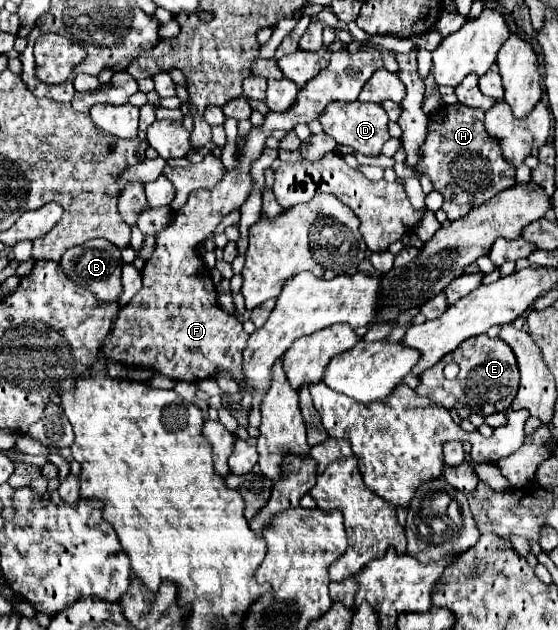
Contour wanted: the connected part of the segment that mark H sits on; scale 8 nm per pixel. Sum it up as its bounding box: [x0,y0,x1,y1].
[417,104,515,206]

